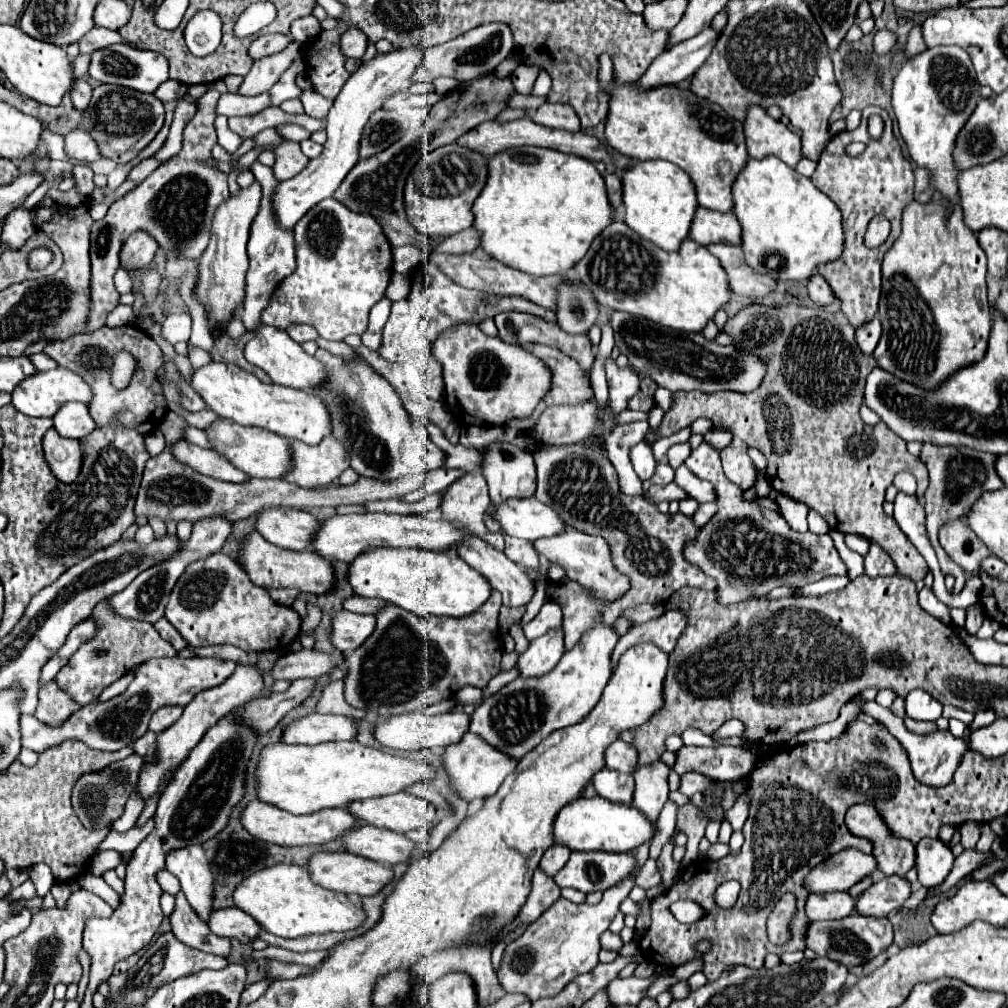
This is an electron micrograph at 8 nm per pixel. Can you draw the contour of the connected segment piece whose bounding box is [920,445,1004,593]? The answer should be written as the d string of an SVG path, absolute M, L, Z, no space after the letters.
M924 445L922 453L920 453L922 463L928 467L930 473L930 485L924 493L924 501L926 501L926 519L928 519L928 537L930 543L938 555L938 563L944 575L954 575L956 577L956 585L954 585L954 593L958 593L964 585L964 573L962 569L948 557L948 553L942 549L942 545L938 543L938 529L944 521L948 519L962 519L966 517L966 509L970 509L970 501L976 501L978 495L982 495L982 491L988 489L1000 489L1004 483L1002 479L996 475L994 469L994 455L984 453L984 451L976 451L976 449L954 449L954 447L938 447L938 445Z

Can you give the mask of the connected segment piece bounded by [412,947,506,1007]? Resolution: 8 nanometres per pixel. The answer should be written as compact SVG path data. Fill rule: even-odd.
M466 947L466 949L444 949L442 953L426 955L426 957L424 957L424 959L412 969L412 973L414 973L416 977L420 977L422 981L426 981L426 983L432 983L432 981L436 981L436 979L440 979L440 977L444 977L444 975L448 975L448 973L456 973L456 971L466 973L466 975L472 979L474 987L476 987L478 1005L480 1005L480 1007L490 1007L490 1005L494 1005L496 1001L500 1001L500 999L506 995L506 991L504 991L502 985L498 983L498 977L496 977L494 967L492 967L490 951L492 951L490 947L474 947L474 949L470 949L470 947Z

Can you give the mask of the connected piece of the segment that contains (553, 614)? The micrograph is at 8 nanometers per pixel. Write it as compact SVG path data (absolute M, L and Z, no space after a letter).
M544 603L540 613L524 625L524 635L528 641L552 631L552 629L558 629L562 625L562 609L556 605L556 603Z

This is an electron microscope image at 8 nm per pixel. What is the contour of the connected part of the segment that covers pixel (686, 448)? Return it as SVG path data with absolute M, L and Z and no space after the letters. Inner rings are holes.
M682 443L682 445L672 445L666 453L666 459L668 459L668 465L672 469L676 469L680 463L686 461L686 457L690 455L690 445L688 443Z

